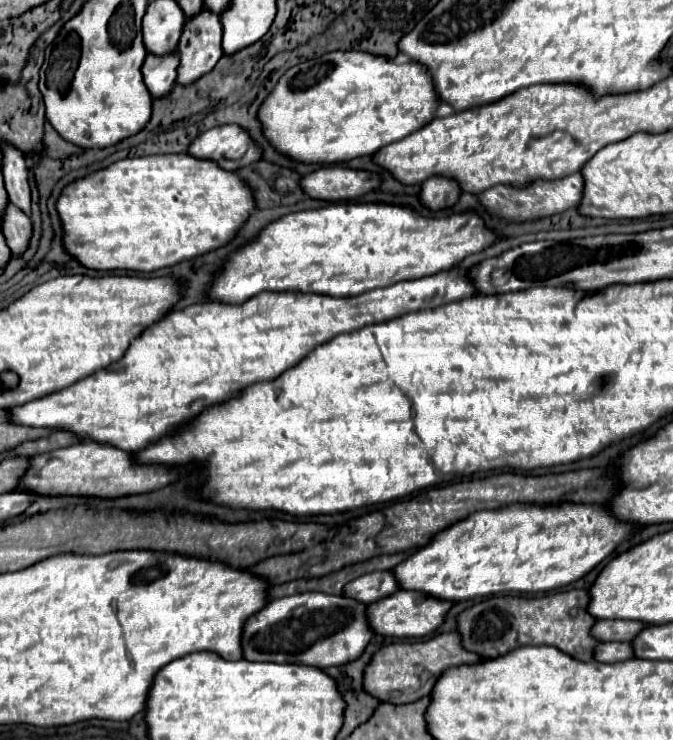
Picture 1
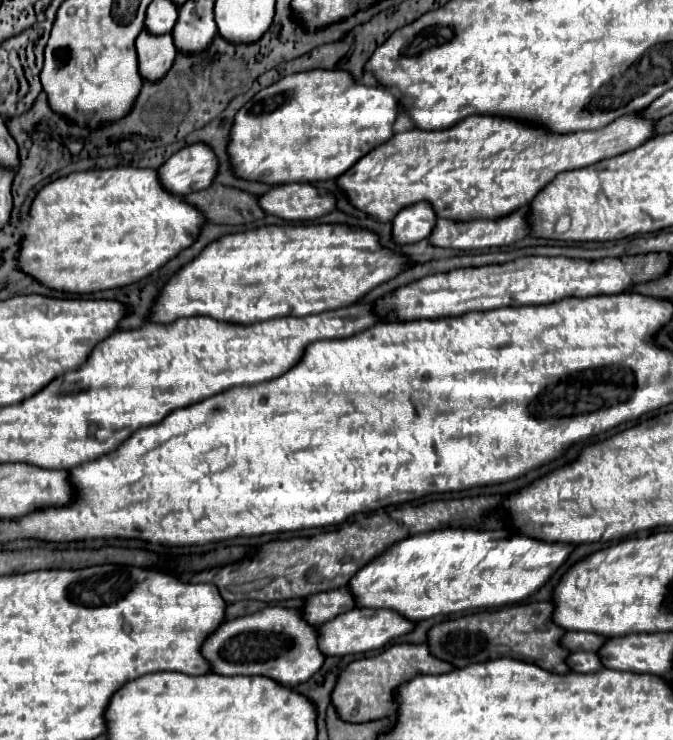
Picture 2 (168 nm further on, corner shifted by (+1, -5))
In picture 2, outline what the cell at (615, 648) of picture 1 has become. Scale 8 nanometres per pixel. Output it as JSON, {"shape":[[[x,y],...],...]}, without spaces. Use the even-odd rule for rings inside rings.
{"shape":[[[578,651],[578,653],[570,653],[570,657],[566,659],[568,667],[574,673],[594,673],[598,669],[602,669],[602,663],[598,659],[596,653],[586,653],[586,651]]]}

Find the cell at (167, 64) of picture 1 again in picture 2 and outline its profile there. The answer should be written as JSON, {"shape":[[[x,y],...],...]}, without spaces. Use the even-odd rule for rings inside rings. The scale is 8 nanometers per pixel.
{"shape":[[[146,29],[136,39],[136,51],[138,51],[138,67],[140,75],[154,81],[164,77],[164,73],[174,63],[176,47],[172,41],[172,35],[152,35]]]}

